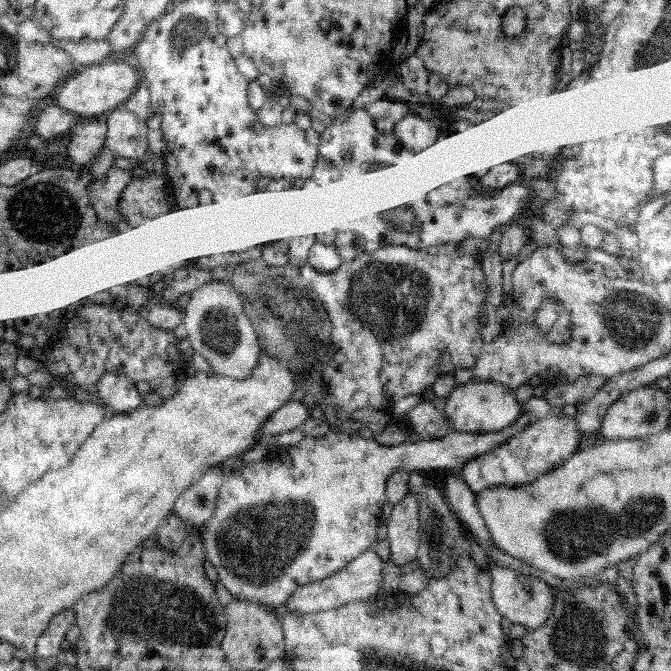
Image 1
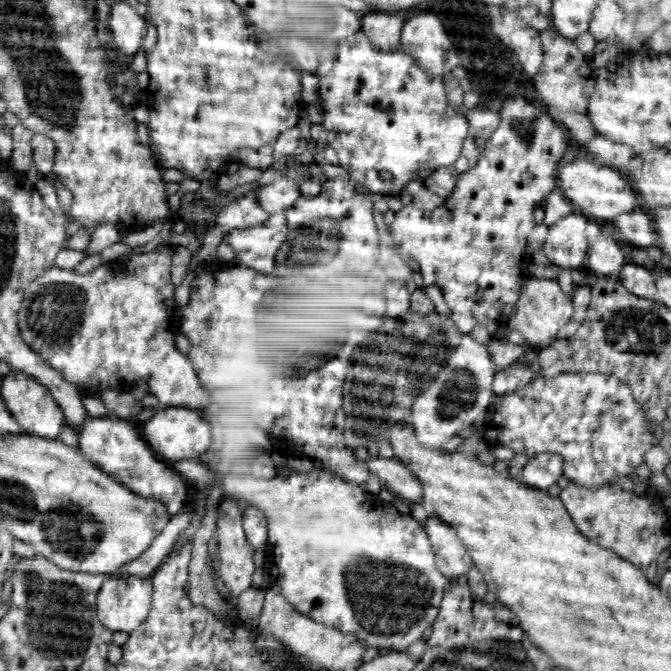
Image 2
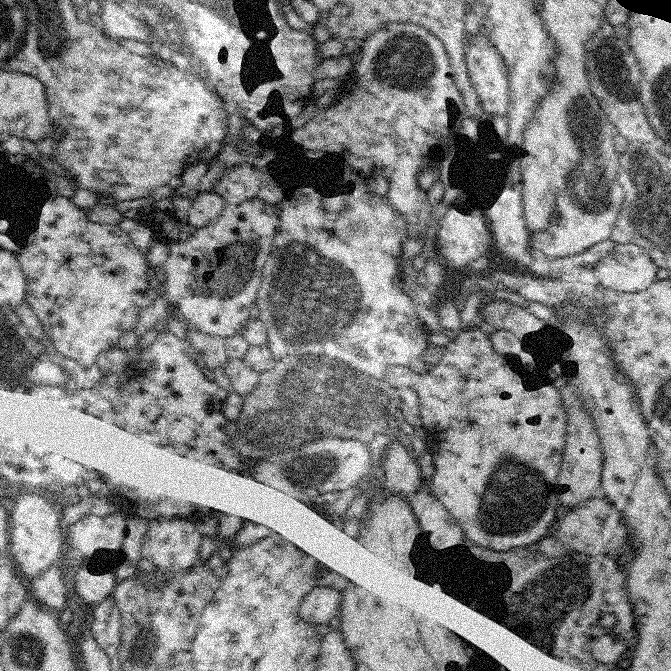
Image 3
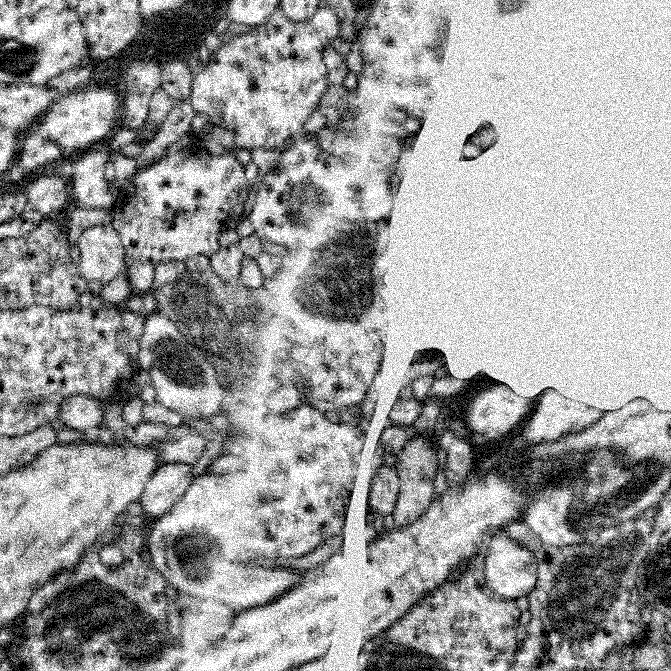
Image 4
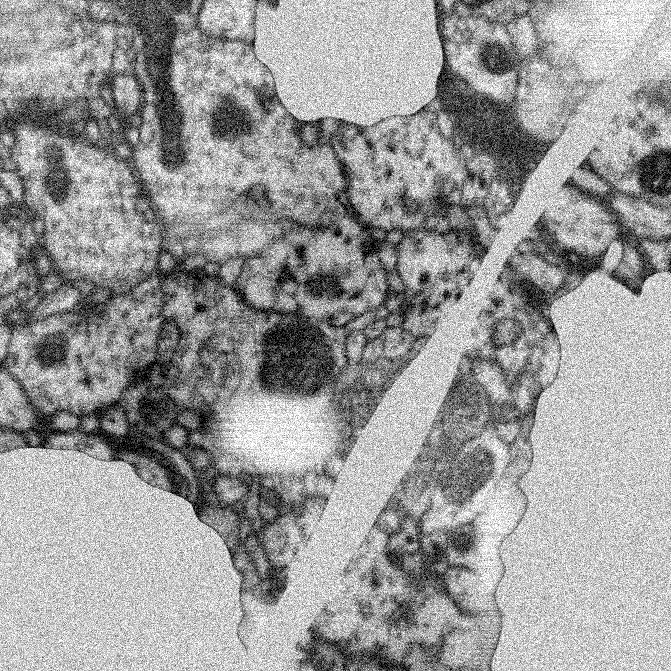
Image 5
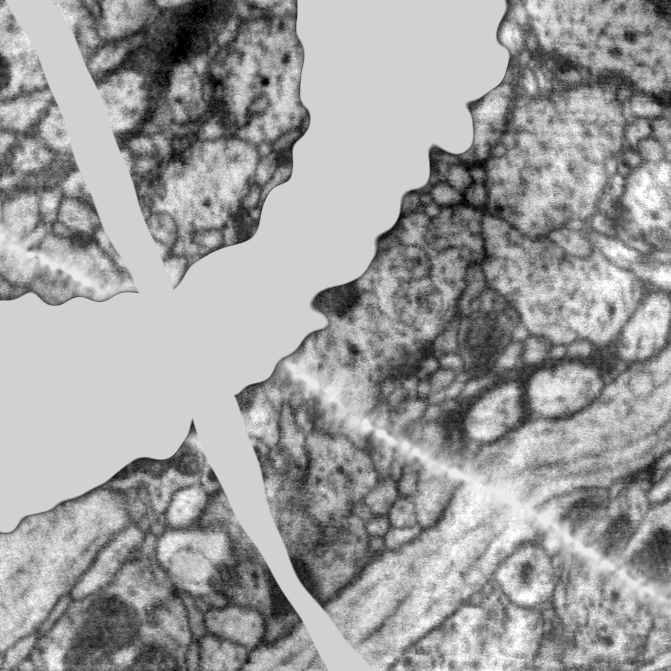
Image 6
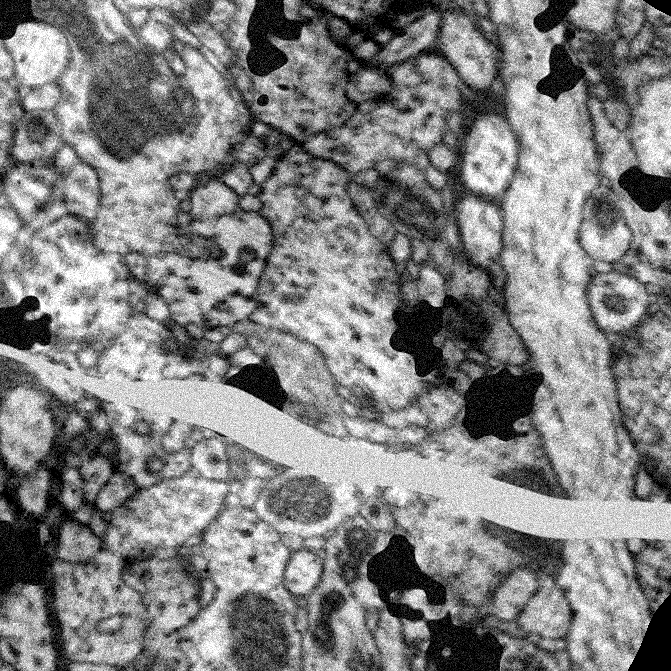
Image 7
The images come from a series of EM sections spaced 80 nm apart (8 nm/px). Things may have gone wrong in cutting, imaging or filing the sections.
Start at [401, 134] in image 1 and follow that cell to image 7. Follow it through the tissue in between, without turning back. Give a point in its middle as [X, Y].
[214, 198]

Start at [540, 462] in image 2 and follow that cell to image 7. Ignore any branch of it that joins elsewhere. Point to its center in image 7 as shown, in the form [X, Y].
[305, 567]

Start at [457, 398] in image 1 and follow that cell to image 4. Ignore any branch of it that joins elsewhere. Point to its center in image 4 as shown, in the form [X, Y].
[498, 409]

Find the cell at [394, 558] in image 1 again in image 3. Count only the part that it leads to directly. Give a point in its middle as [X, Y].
[499, 315]

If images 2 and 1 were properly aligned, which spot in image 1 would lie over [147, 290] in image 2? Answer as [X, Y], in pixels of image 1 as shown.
[544, 283]

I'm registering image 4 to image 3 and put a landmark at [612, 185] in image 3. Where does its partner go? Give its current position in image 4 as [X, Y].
[597, 529]

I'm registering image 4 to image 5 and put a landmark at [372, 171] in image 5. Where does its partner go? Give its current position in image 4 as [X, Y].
[285, 96]

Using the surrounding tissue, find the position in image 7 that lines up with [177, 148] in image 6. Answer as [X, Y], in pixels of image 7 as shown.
[91, 406]

